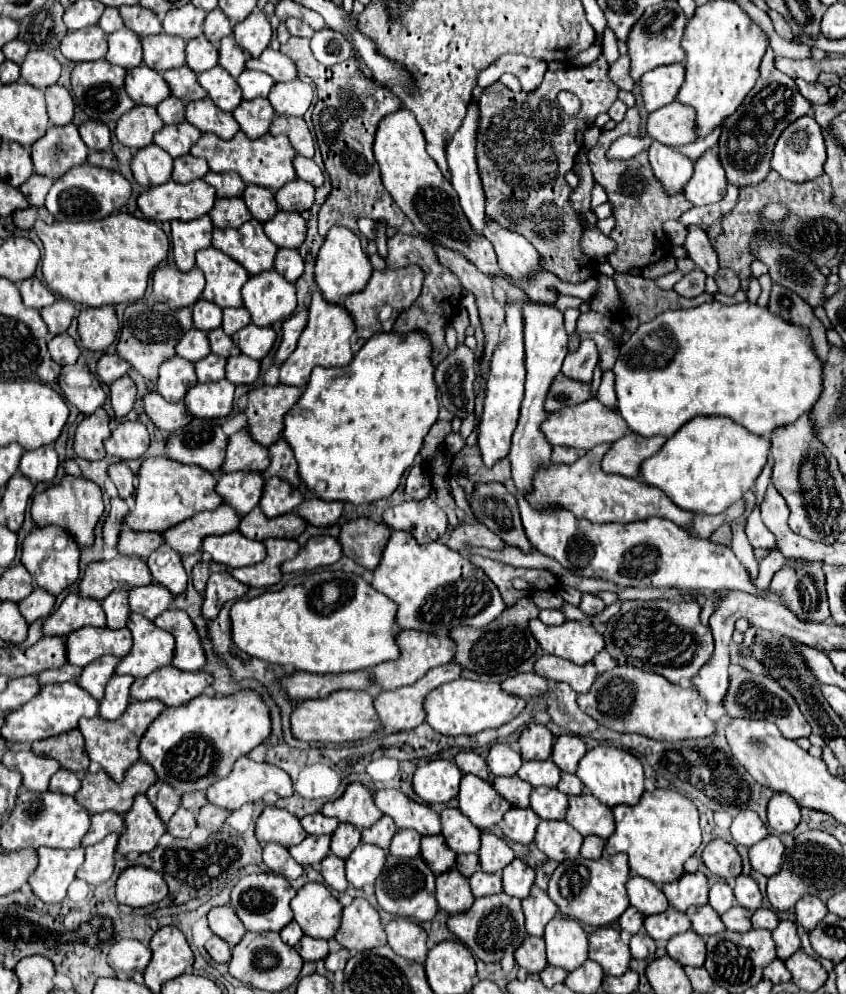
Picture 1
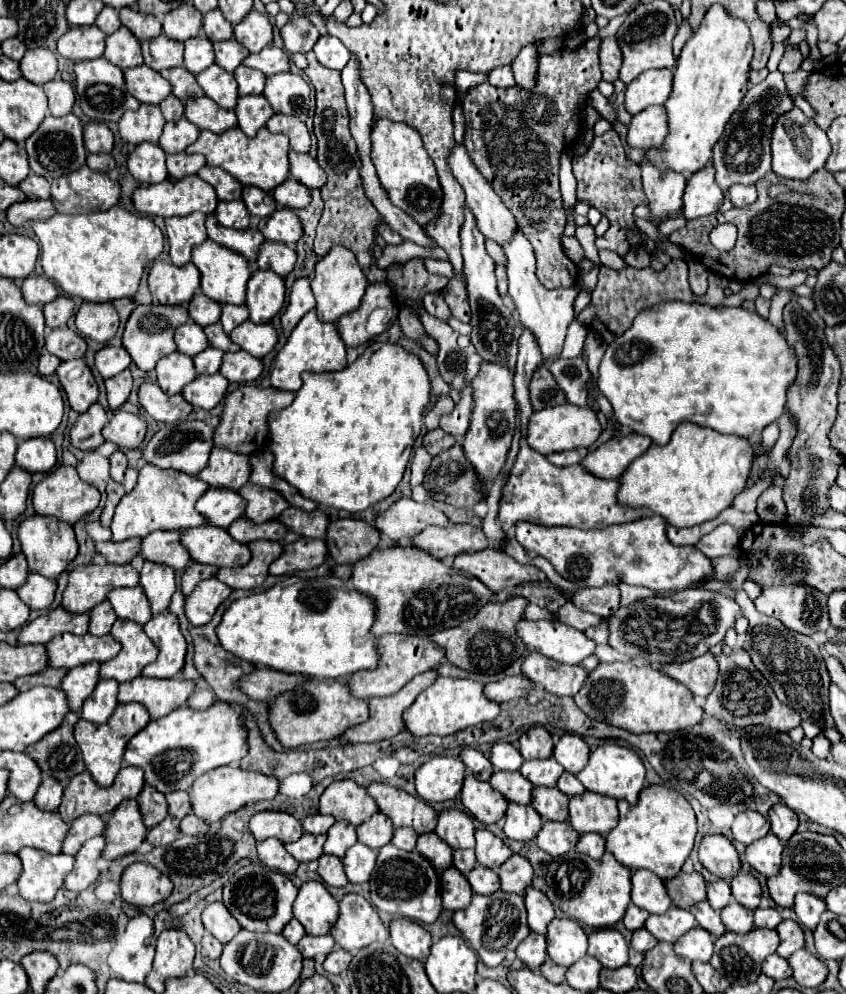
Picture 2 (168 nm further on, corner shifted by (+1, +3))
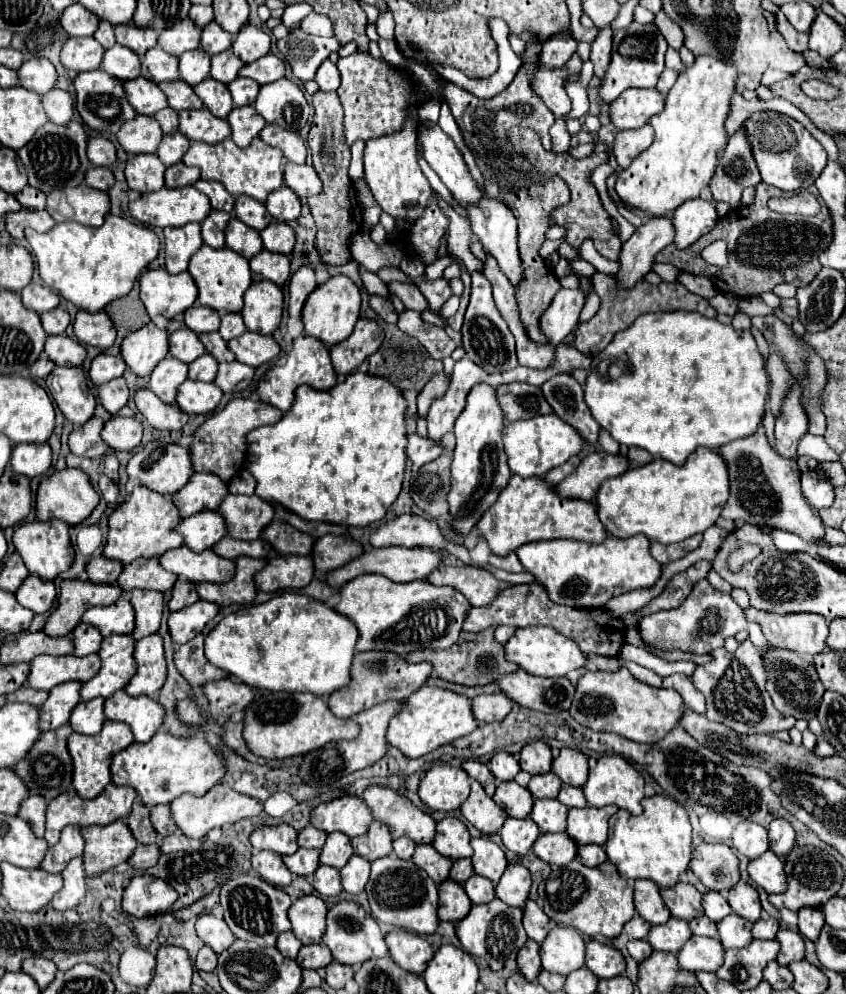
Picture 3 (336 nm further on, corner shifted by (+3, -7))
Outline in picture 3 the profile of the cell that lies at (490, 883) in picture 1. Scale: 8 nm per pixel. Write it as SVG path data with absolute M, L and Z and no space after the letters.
M473 874L467 882L465 882L465 892L471 898L473 904L483 904L483 902L491 902L495 898L495 884L483 876Z

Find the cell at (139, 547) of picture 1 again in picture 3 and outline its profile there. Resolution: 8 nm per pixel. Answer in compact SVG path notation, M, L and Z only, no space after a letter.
M103 556L91 558L87 562L89 582L95 582L95 584L115 584L117 576L121 574L121 570L123 570L121 564L113 562L113 560L107 560Z

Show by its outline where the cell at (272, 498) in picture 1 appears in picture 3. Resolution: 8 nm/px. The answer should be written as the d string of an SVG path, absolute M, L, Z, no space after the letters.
M227 494L217 512L225 518L227 534L237 540L257 540L275 516L275 510L261 498L235 494Z

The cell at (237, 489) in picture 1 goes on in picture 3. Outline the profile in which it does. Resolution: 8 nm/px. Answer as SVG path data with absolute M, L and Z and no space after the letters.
M203 510L201 514L193 514L181 520L175 526L175 532L183 536L183 544L193 552L209 550L215 542L227 536L225 522L215 510Z

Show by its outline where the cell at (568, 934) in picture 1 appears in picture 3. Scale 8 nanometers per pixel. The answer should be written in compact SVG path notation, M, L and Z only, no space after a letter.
M555 926L541 942L541 964L545 970L567 976L583 966L585 944L577 930Z

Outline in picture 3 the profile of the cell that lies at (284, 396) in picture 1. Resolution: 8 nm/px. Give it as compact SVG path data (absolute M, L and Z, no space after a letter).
M235 398L229 400L227 406L215 414L211 414L195 432L193 432L193 442L189 446L191 462L195 472L211 472L217 474L223 482L229 482L233 474L237 474L247 456L247 442L245 434L255 430L257 426L273 424L279 422L283 416L281 410L275 410L273 406L259 402L259 400L249 400L249 398Z

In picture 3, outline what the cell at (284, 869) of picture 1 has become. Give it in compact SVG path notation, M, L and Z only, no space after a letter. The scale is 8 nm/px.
M255 852L251 856L251 866L253 870L269 884L273 886L287 886L291 884L291 872L287 870L287 866L283 864L281 856L275 854L275 852Z

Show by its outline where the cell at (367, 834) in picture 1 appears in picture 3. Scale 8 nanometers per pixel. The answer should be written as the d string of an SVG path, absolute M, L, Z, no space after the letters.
M373 822L369 826L369 832L363 834L363 836L357 836L353 838L353 850L355 854L363 856L365 860L373 862L381 856L389 856L393 852L393 846L391 846L391 834L389 834L389 828L383 824L383 822Z

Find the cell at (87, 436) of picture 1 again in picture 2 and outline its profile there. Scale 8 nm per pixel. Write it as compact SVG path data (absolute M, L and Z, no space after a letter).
M93 404L87 412L83 412L71 428L71 444L79 450L95 450L105 440L101 436L101 428L109 422L107 412L101 404Z

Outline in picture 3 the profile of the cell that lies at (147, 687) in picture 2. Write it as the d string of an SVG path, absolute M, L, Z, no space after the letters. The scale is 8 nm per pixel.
M117 690L117 694L105 700L103 712L107 720L129 724L135 742L149 742L161 728L165 716L165 710L159 706L157 700L149 696L133 698L125 690Z

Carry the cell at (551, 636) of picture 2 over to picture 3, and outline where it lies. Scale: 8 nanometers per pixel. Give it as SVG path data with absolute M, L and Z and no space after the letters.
M529 626L515 630L515 634L505 644L505 658L509 662L515 662L521 670L541 678L565 676L571 670L583 668L587 662L587 656L579 650L579 646L573 640L565 638L563 634L557 634L557 630L549 626Z

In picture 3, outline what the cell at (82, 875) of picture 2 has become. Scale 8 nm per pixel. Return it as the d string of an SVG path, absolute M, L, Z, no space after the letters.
M73 858L67 868L61 872L63 876L63 888L55 894L55 898L51 900L51 906L59 912L63 910L71 910L73 906L77 906L87 892L87 876L83 870L83 860L81 858Z

